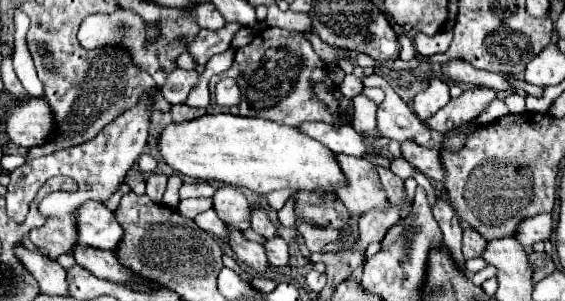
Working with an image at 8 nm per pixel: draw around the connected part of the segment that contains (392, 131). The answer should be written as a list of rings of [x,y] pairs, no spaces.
[[[370,75],[364,83],[382,87],[386,91],[386,99],[378,105],[376,111],[376,129],[380,137],[392,141],[412,139],[418,145],[428,145],[430,127],[416,117],[416,113],[396,95],[396,91],[386,83],[386,79],[382,79],[380,75]]]

